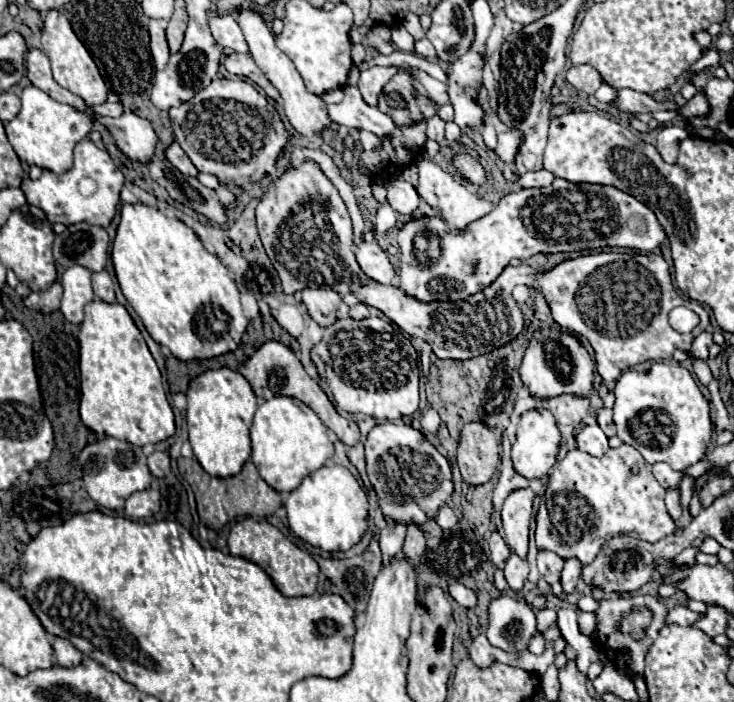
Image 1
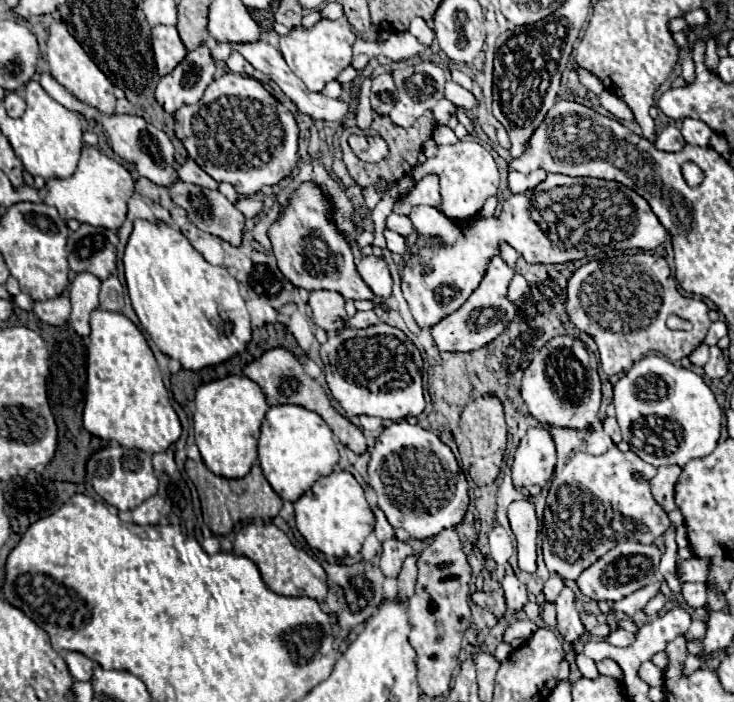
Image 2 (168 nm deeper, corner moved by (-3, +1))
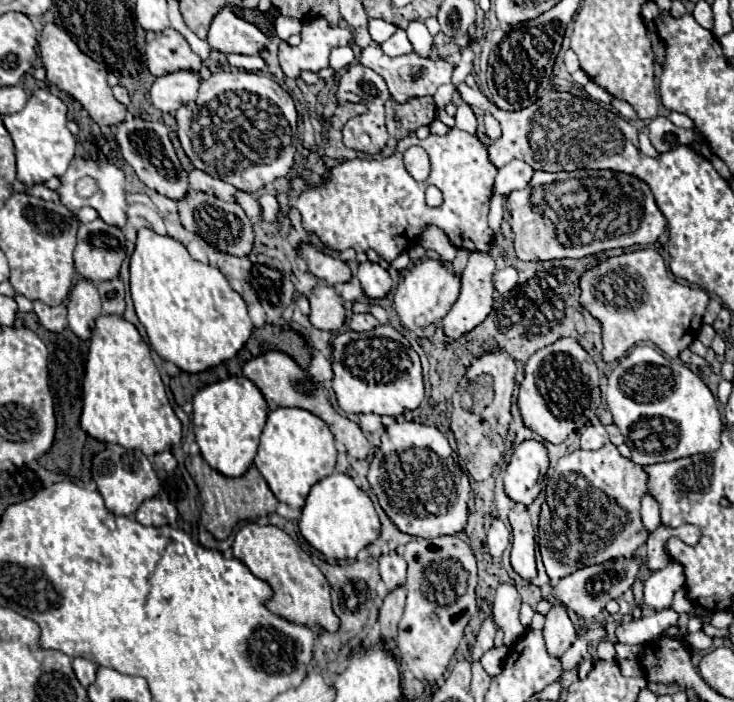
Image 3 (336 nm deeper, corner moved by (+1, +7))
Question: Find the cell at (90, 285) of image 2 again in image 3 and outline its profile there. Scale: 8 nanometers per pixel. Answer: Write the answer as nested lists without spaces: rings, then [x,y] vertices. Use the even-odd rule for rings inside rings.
[[[81,280],[71,290],[67,308],[69,308],[69,316],[67,316],[69,330],[81,340],[89,340],[95,328],[95,320],[103,314],[97,288],[89,280]]]

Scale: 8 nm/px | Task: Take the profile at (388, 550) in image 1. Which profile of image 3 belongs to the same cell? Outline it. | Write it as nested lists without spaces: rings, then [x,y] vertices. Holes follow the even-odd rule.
[[[397,552],[381,556],[379,560],[379,572],[389,592],[395,590],[399,584],[405,584],[405,570],[407,570],[407,564],[403,556]]]

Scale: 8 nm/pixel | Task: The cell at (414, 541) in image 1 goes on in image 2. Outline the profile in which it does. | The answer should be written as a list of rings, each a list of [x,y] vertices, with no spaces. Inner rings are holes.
[[[407,556],[403,562],[403,568],[399,572],[399,598],[403,598],[403,600],[411,598],[411,594],[415,590],[415,582],[417,582],[417,558]]]

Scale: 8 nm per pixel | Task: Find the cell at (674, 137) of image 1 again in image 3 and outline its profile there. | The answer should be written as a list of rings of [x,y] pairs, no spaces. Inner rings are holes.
[[[657,116],[649,122],[649,140],[651,144],[655,146],[655,150],[659,154],[663,152],[669,152],[677,146],[683,146],[683,144],[691,144],[697,136],[695,136],[695,130],[685,130],[685,128],[677,128],[669,118],[665,116]]]

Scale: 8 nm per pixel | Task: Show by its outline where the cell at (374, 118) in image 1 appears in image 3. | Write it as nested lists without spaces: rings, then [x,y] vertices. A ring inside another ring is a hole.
[[[367,46],[359,52],[357,62],[361,62],[363,66],[375,70],[377,74],[381,74],[385,78],[385,82],[389,84],[389,92],[397,102],[407,102],[415,96],[433,96],[435,90],[441,84],[451,82],[451,74],[453,74],[453,66],[449,62],[445,62],[443,58],[421,58],[417,54],[407,54],[407,56],[397,56],[391,58],[387,56],[379,46]]]

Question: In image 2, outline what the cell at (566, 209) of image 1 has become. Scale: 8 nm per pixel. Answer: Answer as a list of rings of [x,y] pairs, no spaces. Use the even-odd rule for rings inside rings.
[[[547,174],[533,190],[505,198],[497,216],[481,218],[477,224],[463,228],[455,244],[431,244],[411,254],[401,274],[401,292],[415,322],[421,328],[431,328],[473,294],[487,272],[487,262],[501,254],[499,246],[503,242],[513,246],[529,264],[557,264],[607,250],[653,250],[665,238],[667,230],[651,206],[631,188],[599,178]]]

